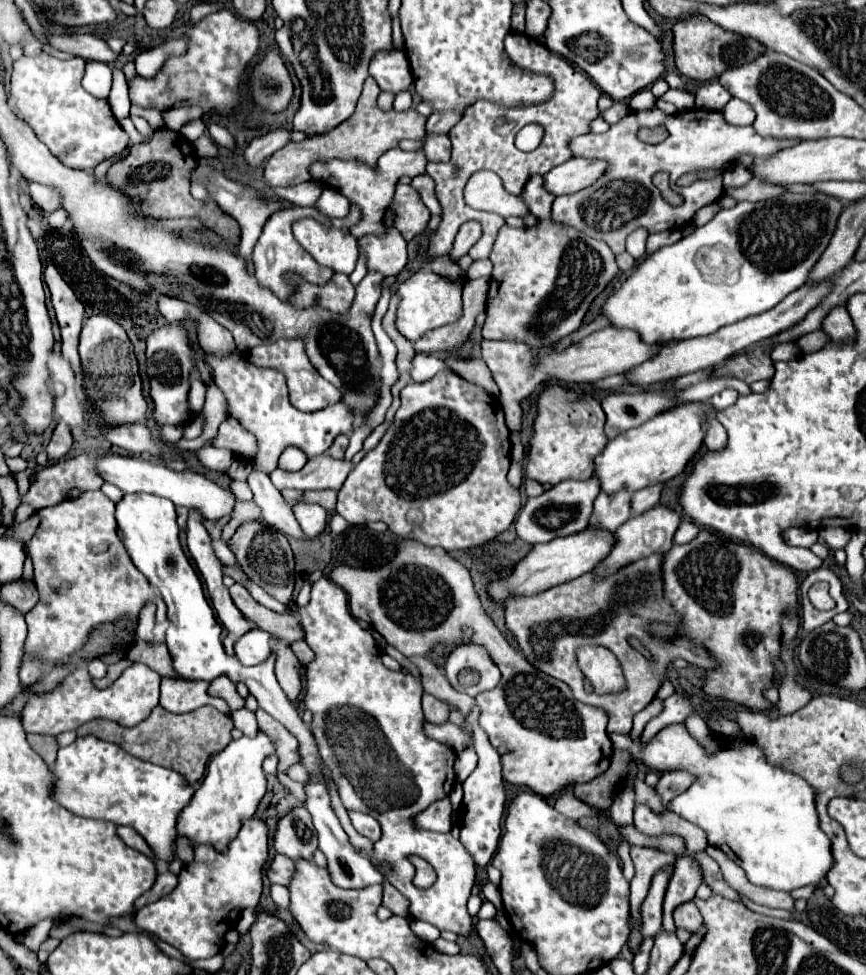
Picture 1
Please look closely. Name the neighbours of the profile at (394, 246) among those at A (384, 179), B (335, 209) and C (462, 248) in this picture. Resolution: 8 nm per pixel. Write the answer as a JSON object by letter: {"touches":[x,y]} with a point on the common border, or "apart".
{"A":{"touches":[375,233]},"B":"apart","C":"apart"}

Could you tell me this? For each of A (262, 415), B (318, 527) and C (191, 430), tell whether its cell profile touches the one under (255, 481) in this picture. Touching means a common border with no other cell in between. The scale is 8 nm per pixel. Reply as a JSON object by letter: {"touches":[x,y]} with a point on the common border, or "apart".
{"A":{"touches":[260,470]},"B":{"touches":[298,522]},"C":"apart"}

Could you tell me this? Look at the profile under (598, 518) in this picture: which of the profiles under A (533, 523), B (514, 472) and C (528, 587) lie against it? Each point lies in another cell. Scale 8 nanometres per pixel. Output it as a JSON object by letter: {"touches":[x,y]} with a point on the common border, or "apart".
{"A":{"touches":[592,509]},"B":"apart","C":{"touches":[602,527]}}

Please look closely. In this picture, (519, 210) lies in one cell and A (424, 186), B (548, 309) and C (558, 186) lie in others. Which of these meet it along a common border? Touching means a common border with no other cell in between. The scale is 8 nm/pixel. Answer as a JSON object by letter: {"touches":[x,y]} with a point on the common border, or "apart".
{"A":"apart","B":{"touches":[526,203]},"C":"apart"}

